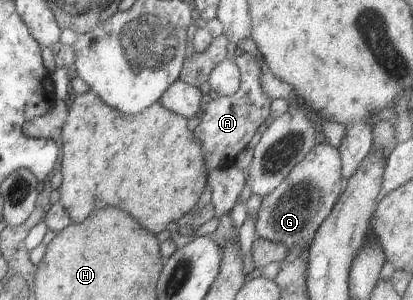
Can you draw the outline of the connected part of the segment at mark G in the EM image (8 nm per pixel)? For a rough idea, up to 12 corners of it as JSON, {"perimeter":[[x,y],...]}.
{"perimeter":[[316,143],[270,194],[256,235],[306,249],[344,183],[339,148]]}

